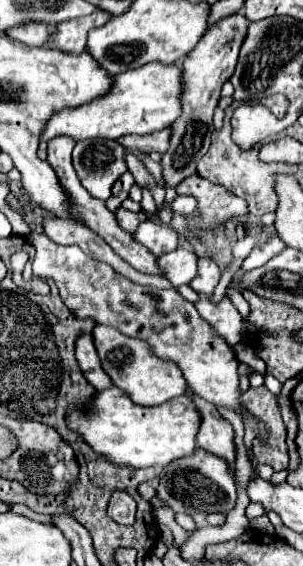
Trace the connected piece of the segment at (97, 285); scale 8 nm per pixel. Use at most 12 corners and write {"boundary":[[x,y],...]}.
{"boundary":[[32,232],[34,276],[76,318],[142,338],[188,388],[270,430],[194,304]]}

